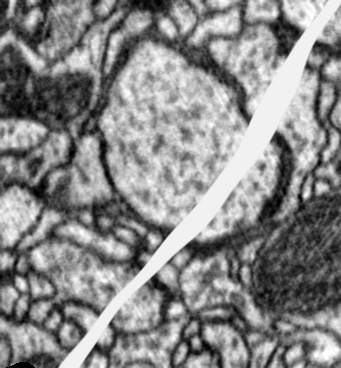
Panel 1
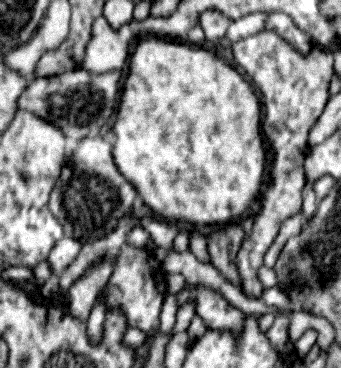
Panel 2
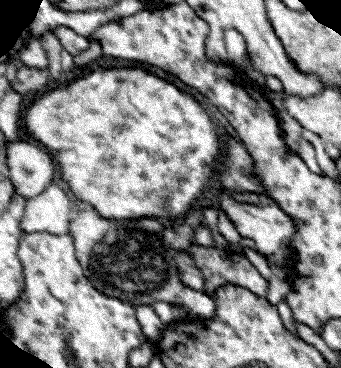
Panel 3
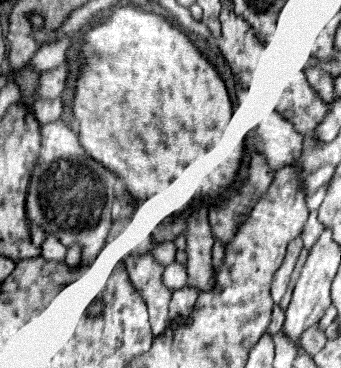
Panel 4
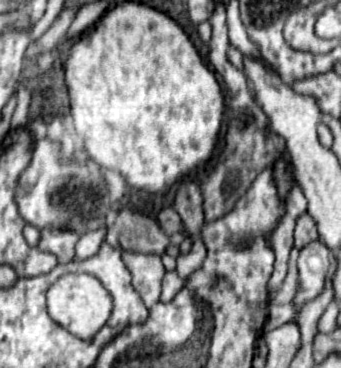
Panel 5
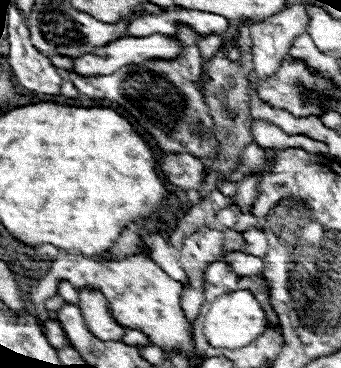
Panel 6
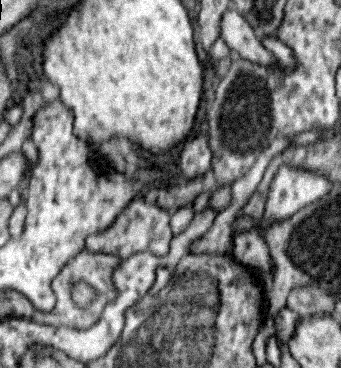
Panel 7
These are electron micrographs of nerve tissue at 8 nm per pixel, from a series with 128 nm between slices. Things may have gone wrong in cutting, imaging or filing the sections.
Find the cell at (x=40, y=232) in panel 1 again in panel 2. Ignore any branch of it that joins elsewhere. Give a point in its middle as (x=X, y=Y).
(x=19, y=276)

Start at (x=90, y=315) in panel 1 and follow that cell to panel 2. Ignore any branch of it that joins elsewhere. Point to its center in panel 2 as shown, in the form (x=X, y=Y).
(x=132, y=338)

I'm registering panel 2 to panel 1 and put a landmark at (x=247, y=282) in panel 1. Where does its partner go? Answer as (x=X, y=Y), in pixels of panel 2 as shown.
(x=256, y=270)

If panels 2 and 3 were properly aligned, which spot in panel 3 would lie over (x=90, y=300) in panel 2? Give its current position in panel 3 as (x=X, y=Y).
(x=206, y=321)

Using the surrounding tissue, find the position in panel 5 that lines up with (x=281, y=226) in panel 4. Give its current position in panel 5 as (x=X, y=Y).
(x=271, y=219)

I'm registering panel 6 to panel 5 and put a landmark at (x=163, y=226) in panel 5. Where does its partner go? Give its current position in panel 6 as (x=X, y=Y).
(x=206, y=209)

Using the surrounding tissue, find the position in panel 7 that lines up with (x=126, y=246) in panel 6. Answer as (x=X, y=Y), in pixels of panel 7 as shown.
(x=106, y=160)

